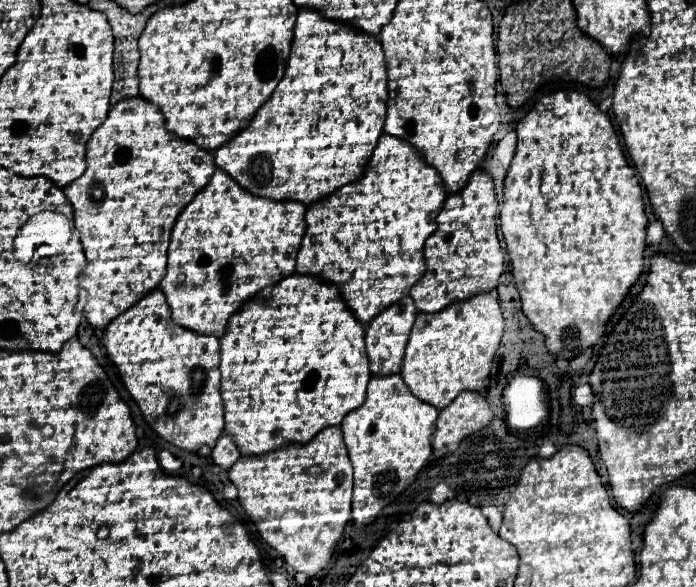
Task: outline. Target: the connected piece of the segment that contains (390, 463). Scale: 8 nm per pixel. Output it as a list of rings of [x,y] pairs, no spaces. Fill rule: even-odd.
[[[400,374],[372,376],[364,406],[352,410],[340,426],[350,462],[354,466],[352,522],[356,528],[372,524],[430,462],[436,418],[438,410],[414,398]]]

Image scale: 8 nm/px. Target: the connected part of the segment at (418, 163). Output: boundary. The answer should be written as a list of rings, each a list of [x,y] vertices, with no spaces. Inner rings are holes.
[[[382,134],[370,162],[366,164],[364,176],[358,182],[342,186],[328,198],[308,206],[308,228],[296,258],[296,272],[318,276],[322,282],[338,286],[348,310],[352,310],[356,320],[366,326],[382,310],[408,296],[410,288],[424,276],[424,242],[438,228],[436,216],[432,214],[442,210],[444,200],[446,190],[436,170],[432,170],[432,166],[428,166],[420,154],[408,146],[408,142],[402,138],[392,138],[390,134]]]

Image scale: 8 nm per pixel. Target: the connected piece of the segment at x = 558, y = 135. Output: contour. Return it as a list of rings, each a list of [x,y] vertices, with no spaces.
[[[568,90],[568,92],[554,92],[538,98],[534,108],[524,116],[524,120],[516,128],[518,132],[518,146],[516,154],[512,158],[510,170],[506,174],[506,184],[504,184],[504,204],[500,210],[500,226],[502,226],[502,236],[512,260],[512,276],[516,282],[516,288],[522,298],[522,312],[530,320],[530,324],[544,334],[544,342],[548,352],[554,356],[564,356],[566,360],[576,358],[582,350],[594,348],[600,338],[606,334],[606,324],[610,318],[616,314],[618,306],[624,302],[628,296],[630,288],[638,282],[638,278],[644,274],[644,248],[646,248],[646,226],[648,218],[644,212],[644,200],[642,200],[642,188],[638,178],[634,176],[634,170],[630,168],[622,146],[618,142],[618,136],[614,132],[614,126],[610,118],[600,112],[592,100],[578,92],[578,90]]]

